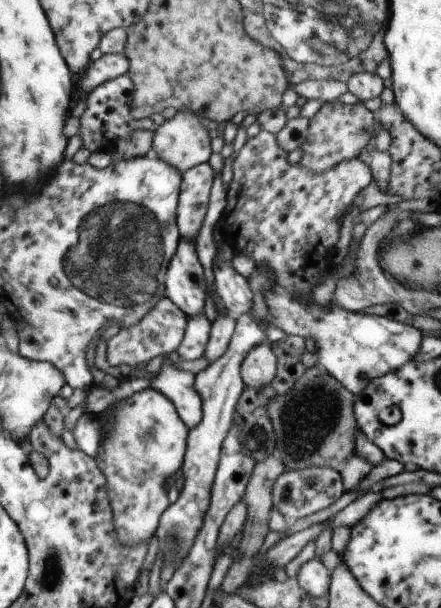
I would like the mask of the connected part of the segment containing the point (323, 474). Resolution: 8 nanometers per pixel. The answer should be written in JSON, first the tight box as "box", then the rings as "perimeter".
{"box":[271,467,343,518],"perimeter":[[[309,467],[301,470],[288,469],[275,478],[275,482],[271,486],[271,502],[272,507],[281,516],[301,518],[302,516],[309,516],[317,510],[327,508],[343,493],[341,477],[335,469],[329,467]]]}

